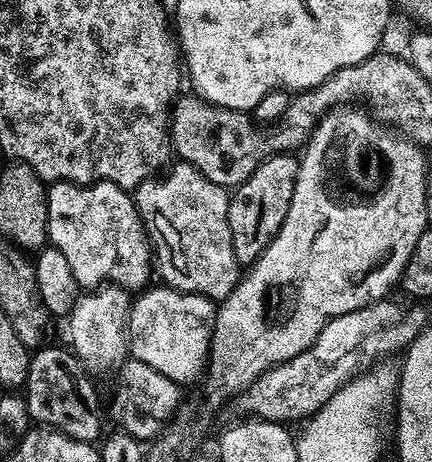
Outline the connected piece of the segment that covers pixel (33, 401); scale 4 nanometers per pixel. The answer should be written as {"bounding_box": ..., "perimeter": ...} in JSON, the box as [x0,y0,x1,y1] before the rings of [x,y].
{"bounding_box":[23,345,103,443],"perimeter":[[[42,345],[30,354],[29,372],[27,381],[23,388],[23,394],[27,401],[30,420],[34,424],[52,427],[55,431],[62,431],[64,435],[71,436],[72,439],[78,439],[84,443],[93,443],[100,440],[103,435],[101,431],[101,411],[103,415],[103,403],[97,396],[97,391],[93,388],[93,383],[89,380],[86,364],[73,354],[72,350],[61,347],[49,347]]]}

